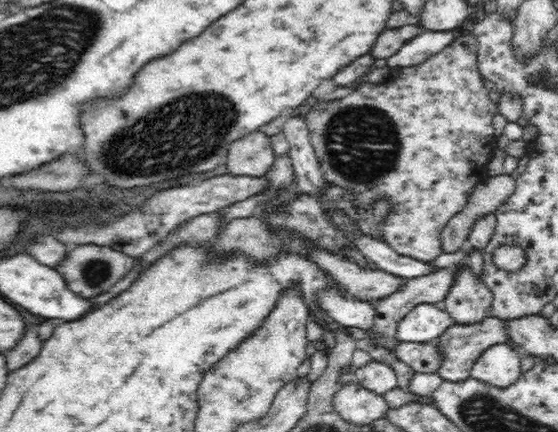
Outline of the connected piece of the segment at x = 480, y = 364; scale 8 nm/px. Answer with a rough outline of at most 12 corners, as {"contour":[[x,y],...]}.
{"contour":[[486,349],[470,378],[498,388],[520,377],[520,354]]}

